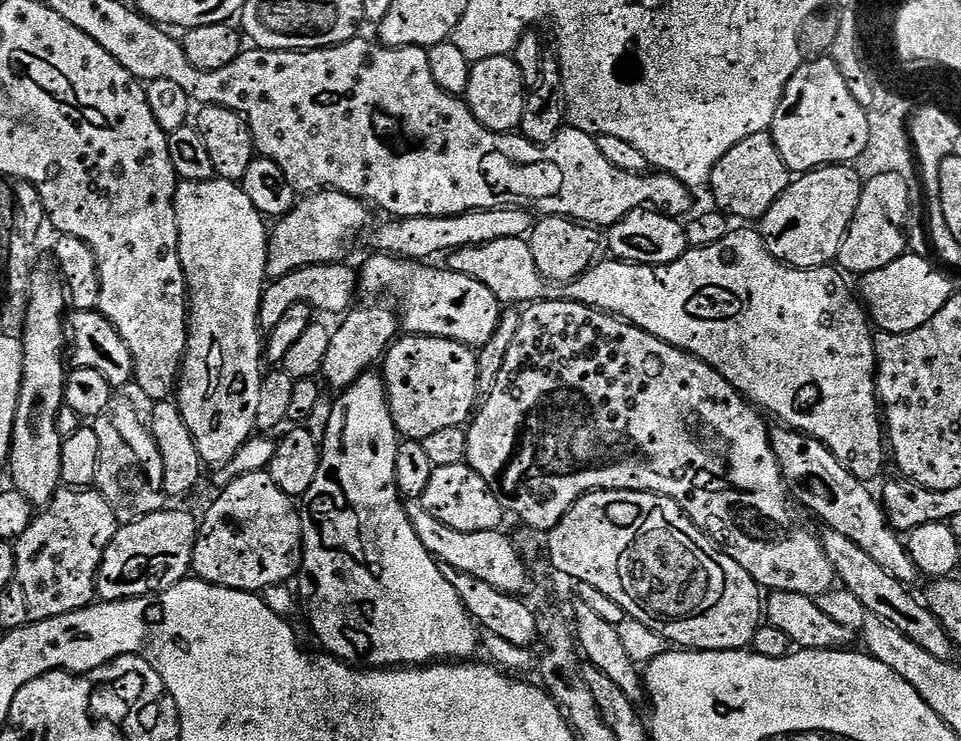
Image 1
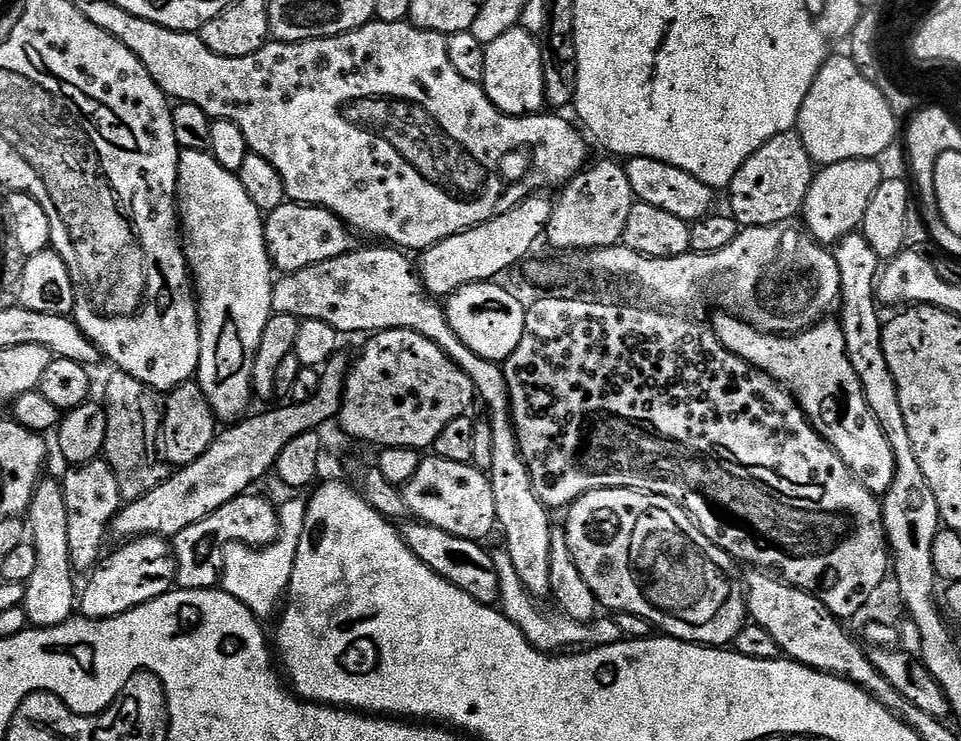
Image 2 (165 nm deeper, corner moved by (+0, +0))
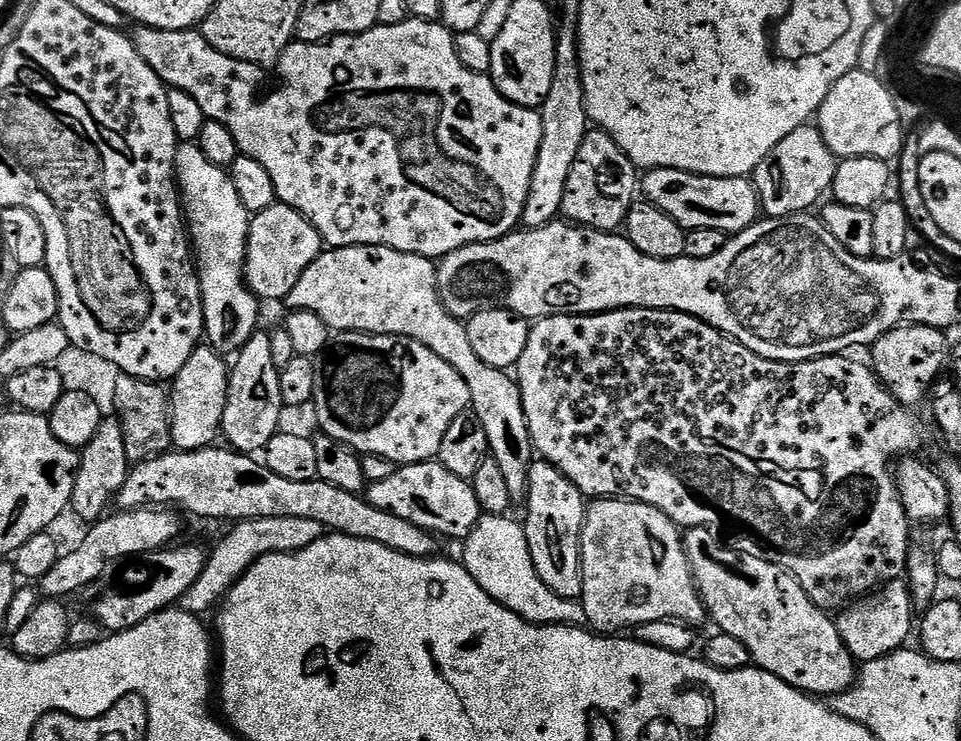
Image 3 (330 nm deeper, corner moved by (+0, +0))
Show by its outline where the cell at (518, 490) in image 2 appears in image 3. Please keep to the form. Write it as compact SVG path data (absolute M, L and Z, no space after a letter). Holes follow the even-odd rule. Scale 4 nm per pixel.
M382 246L324 250L321 251L320 257L302 273L298 282L294 282L294 290L290 290L286 304L294 312L310 310L310 314L318 314L318 318L326 322L329 330L335 330L340 334L371 332L374 336L405 336L414 342L422 342L422 346L434 350L434 354L438 354L442 362L454 366L454 370L462 374L462 382L470 386L472 399L470 410L478 414L478 418L482 418L489 453L502 469L513 501L523 501L528 495L528 471L534 463L534 449L526 414L522 410L520 386L505 369L486 366L486 362L482 362L482 358L474 354L474 346L470 346L465 321L449 314L440 300L436 289L436 269L437 265L429 257L419 256L413 252L390 250Z

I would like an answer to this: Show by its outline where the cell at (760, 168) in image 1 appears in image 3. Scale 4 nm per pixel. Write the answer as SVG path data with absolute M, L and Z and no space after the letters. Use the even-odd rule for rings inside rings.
M807 123L786 134L786 138L782 138L782 142L778 142L778 146L774 146L774 150L766 154L766 158L762 158L750 177L763 215L779 218L804 214L815 209L812 207L816 203L819 205L825 199L824 195L829 195L837 167L838 158L830 150L830 146L826 146L819 128Z

